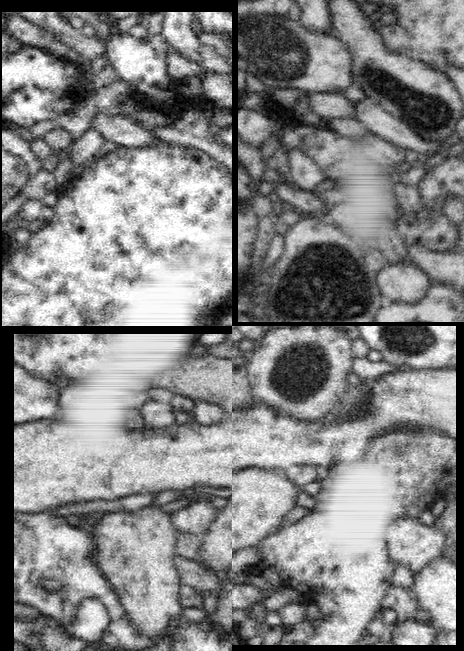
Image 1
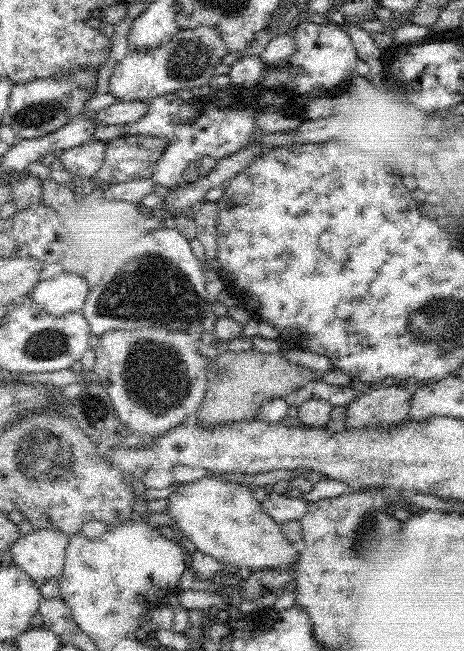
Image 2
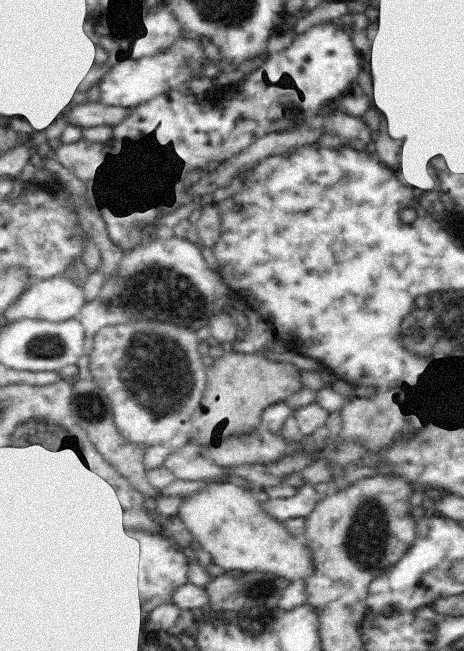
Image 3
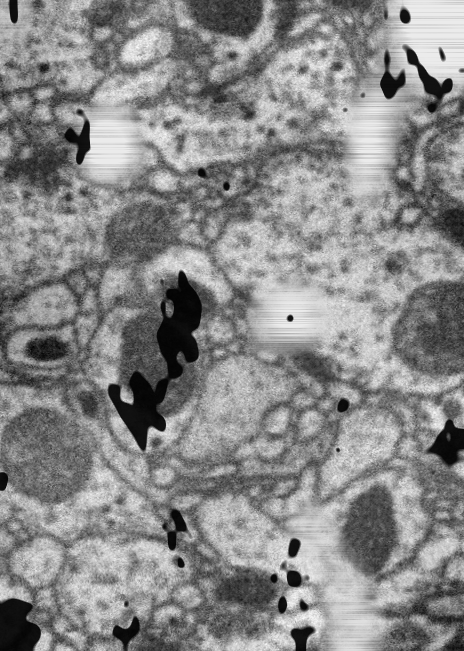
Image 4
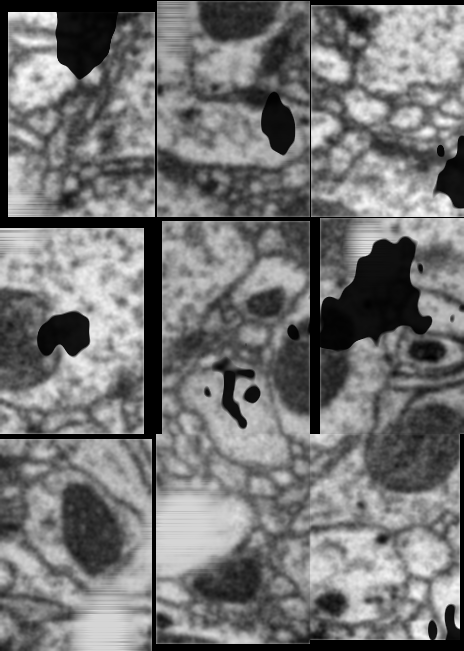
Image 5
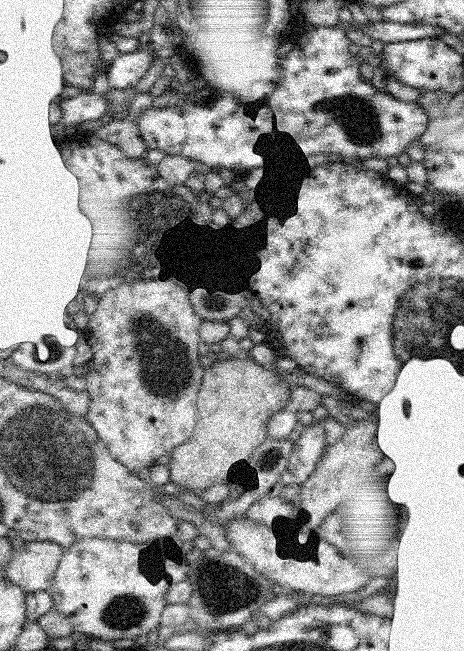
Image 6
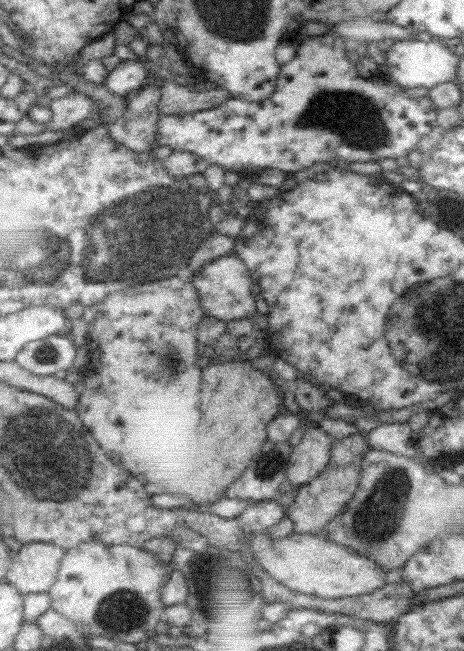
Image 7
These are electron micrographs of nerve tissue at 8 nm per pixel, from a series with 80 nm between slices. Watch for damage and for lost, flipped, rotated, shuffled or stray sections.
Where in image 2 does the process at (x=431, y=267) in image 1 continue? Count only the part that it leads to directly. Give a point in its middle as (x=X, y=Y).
(x=11, y=278)

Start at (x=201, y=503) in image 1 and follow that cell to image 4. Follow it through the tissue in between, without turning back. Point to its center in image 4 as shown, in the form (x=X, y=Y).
(x=302, y=502)

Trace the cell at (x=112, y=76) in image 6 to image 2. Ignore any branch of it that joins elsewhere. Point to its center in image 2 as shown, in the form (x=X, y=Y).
(x=154, y=28)

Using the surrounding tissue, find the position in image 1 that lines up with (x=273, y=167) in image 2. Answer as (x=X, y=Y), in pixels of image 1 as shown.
(x=191, y=179)

